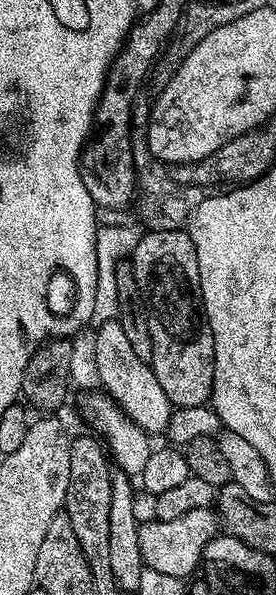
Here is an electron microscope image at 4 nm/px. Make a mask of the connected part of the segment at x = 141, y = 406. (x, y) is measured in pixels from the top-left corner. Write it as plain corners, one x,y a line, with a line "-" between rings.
119,319
101,322
96,329
98,330
96,342
92,346
92,358
96,374
103,384
101,387
149,435
154,436
156,432
163,433
168,427
174,407
166,392
162,391
151,365
139,360
135,355

